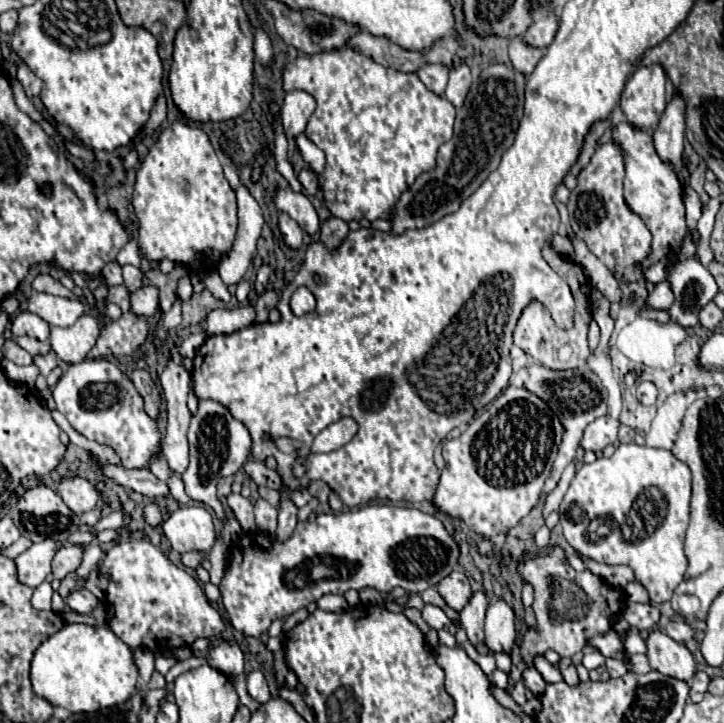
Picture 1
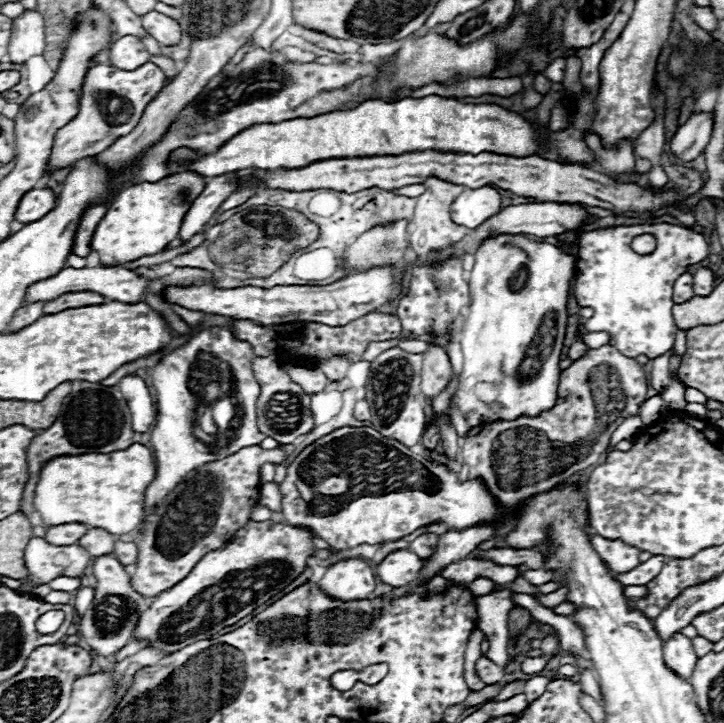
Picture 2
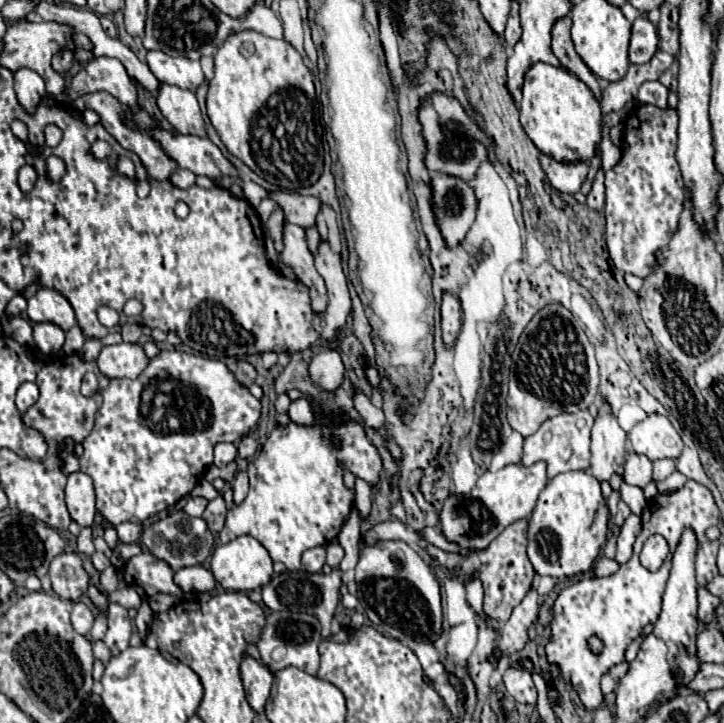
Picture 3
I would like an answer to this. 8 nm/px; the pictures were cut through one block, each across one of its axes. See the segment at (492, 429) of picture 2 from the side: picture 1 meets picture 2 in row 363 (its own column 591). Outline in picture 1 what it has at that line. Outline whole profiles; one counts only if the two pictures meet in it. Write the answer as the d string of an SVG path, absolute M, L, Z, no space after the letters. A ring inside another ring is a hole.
M560 548L548 550L548 554L540 558L524 560L520 570L524 580L534 586L534 614L538 620L538 630L528 630L520 646L528 664L532 664L536 654L544 654L550 648L570 658L580 652L590 638L610 630L610 620L622 606L622 594L590 570L576 572L570 568Z

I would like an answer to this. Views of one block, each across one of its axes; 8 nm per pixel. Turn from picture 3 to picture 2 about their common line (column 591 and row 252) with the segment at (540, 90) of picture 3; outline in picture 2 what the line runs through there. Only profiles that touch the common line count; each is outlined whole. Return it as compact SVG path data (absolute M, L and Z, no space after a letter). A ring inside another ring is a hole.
M178 172L160 182L144 182L124 188L94 230L90 242L92 254L98 254L102 266L122 266L142 256L162 252L178 236L184 214L200 196L204 186L202 176L194 172Z

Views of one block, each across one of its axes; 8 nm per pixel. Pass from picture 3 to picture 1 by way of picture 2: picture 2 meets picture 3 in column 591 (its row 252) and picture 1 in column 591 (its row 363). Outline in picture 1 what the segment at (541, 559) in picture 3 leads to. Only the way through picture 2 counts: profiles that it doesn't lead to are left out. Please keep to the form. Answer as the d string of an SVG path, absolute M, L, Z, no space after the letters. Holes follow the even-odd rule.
M646 442L640 445L630 443L620 444L610 458L602 456L592 464L584 464L570 482L558 514L564 538L582 558L610 566L630 566L636 574L636 580L648 590L650 600L654 604L662 604L672 598L688 568L684 554L684 536L690 514L690 470L668 450L650 448L646 446Z

